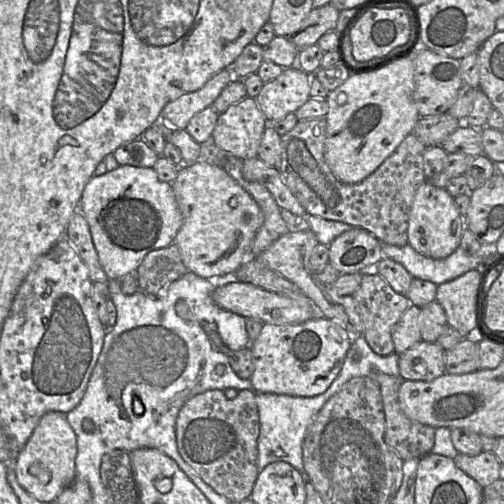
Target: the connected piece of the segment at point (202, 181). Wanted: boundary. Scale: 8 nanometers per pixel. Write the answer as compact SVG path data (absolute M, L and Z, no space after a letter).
M201 161L183 164L171 185L182 214L182 225L173 242L178 247L189 272L208 279L212 276L235 273L248 257L257 257L251 256L251 246L263 224L264 214L252 196L227 172L218 166Z

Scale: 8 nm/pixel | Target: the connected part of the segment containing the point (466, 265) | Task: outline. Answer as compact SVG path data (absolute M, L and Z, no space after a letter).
M382 243L382 254L383 257L403 265L413 278L440 285L458 278L469 270L481 269L483 258L491 255L494 246L481 244L479 251L473 255L459 246L448 257L433 259L418 253L409 243L401 247Z

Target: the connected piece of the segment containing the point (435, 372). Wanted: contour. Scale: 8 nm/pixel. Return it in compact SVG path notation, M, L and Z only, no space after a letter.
M420 341L399 354L402 380L433 381L445 374L445 350L436 343Z

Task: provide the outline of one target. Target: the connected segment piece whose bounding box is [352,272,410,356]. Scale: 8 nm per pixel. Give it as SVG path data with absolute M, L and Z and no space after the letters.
M378 272L372 275L363 275L361 284L352 294L352 297L356 311L364 325L362 335L370 348L380 356L388 356L394 353L392 330L410 306L409 299L405 295L395 292Z

